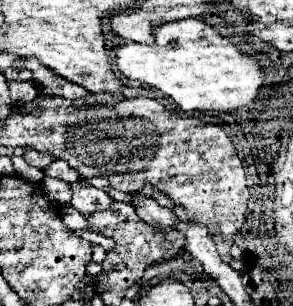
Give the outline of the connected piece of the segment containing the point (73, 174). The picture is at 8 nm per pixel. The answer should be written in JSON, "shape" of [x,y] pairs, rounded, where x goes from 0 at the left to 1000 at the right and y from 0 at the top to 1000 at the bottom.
{"shape":[[[181,526],[167,546],[140,556],[160,578],[195,578],[222,598],[263,598],[270,592],[270,565],[256,552],[242,552],[222,526]]]}

